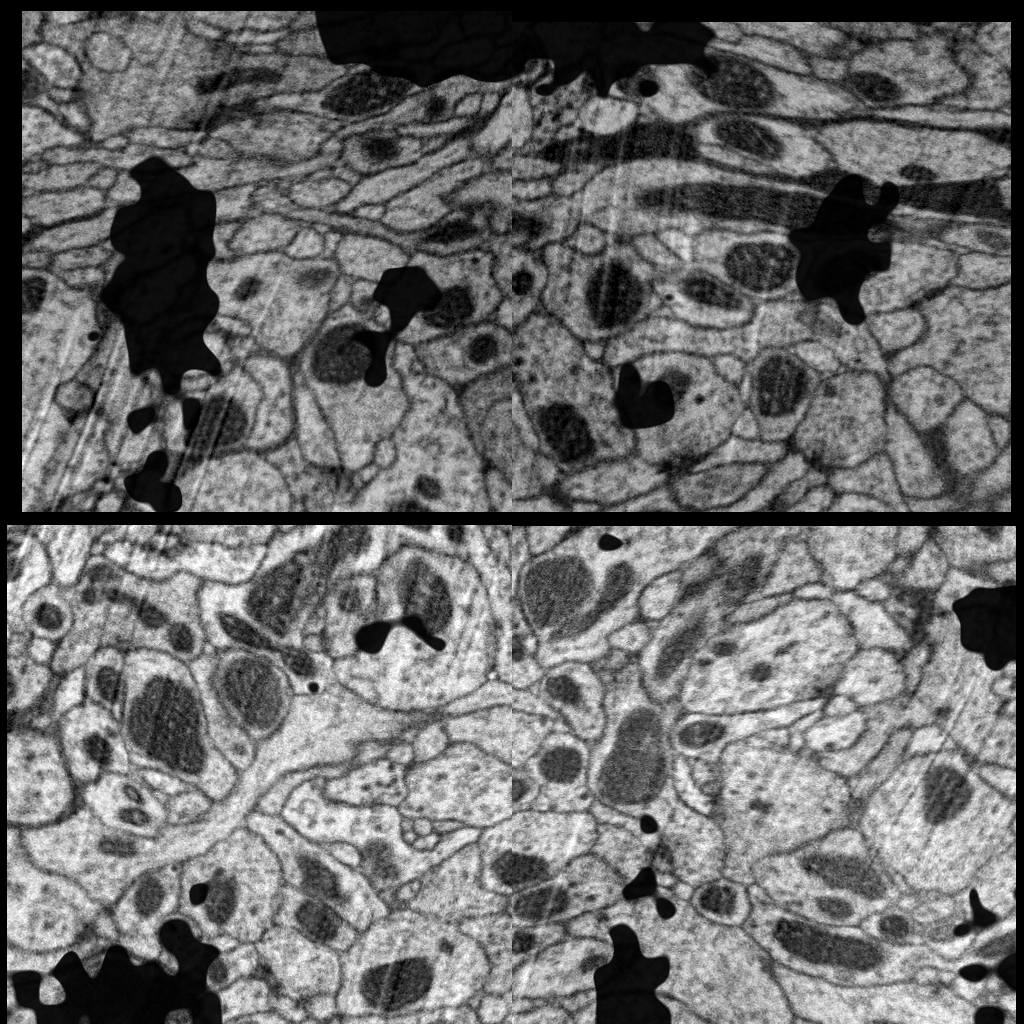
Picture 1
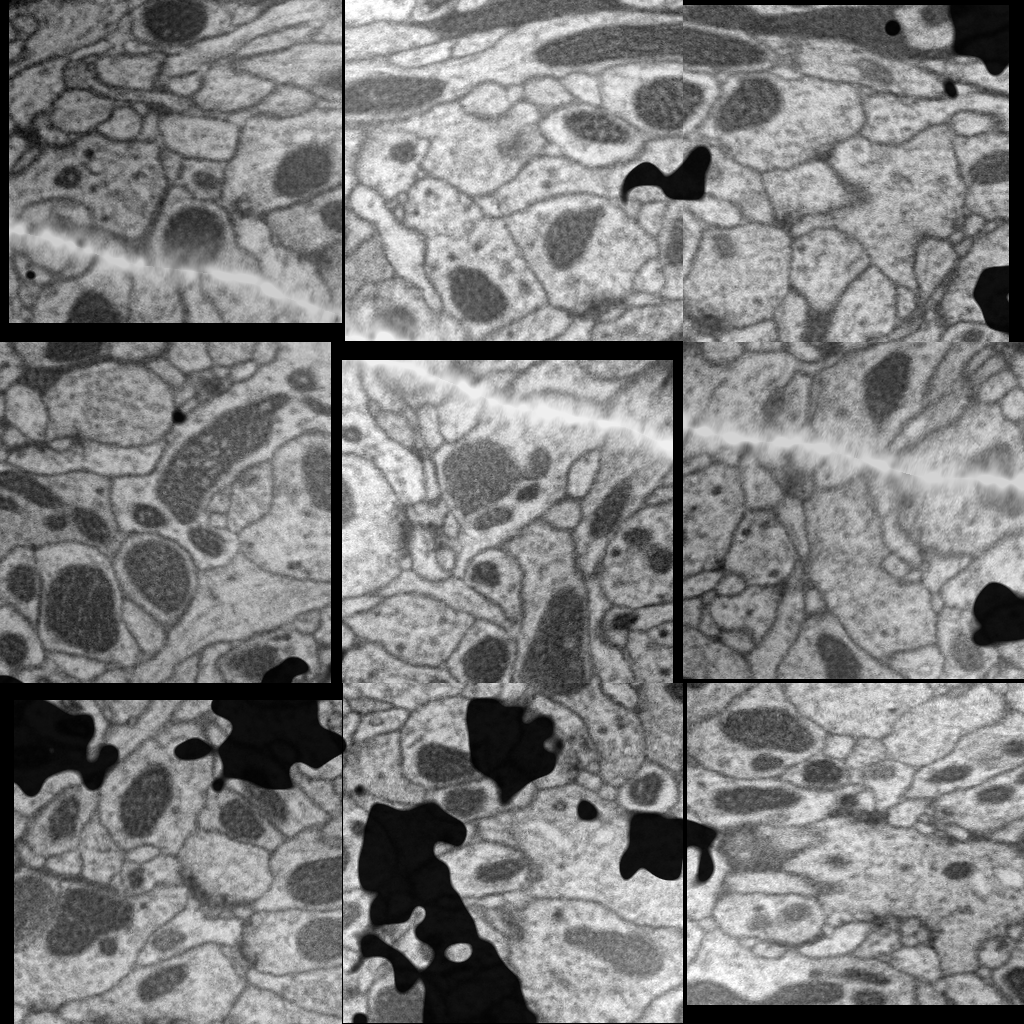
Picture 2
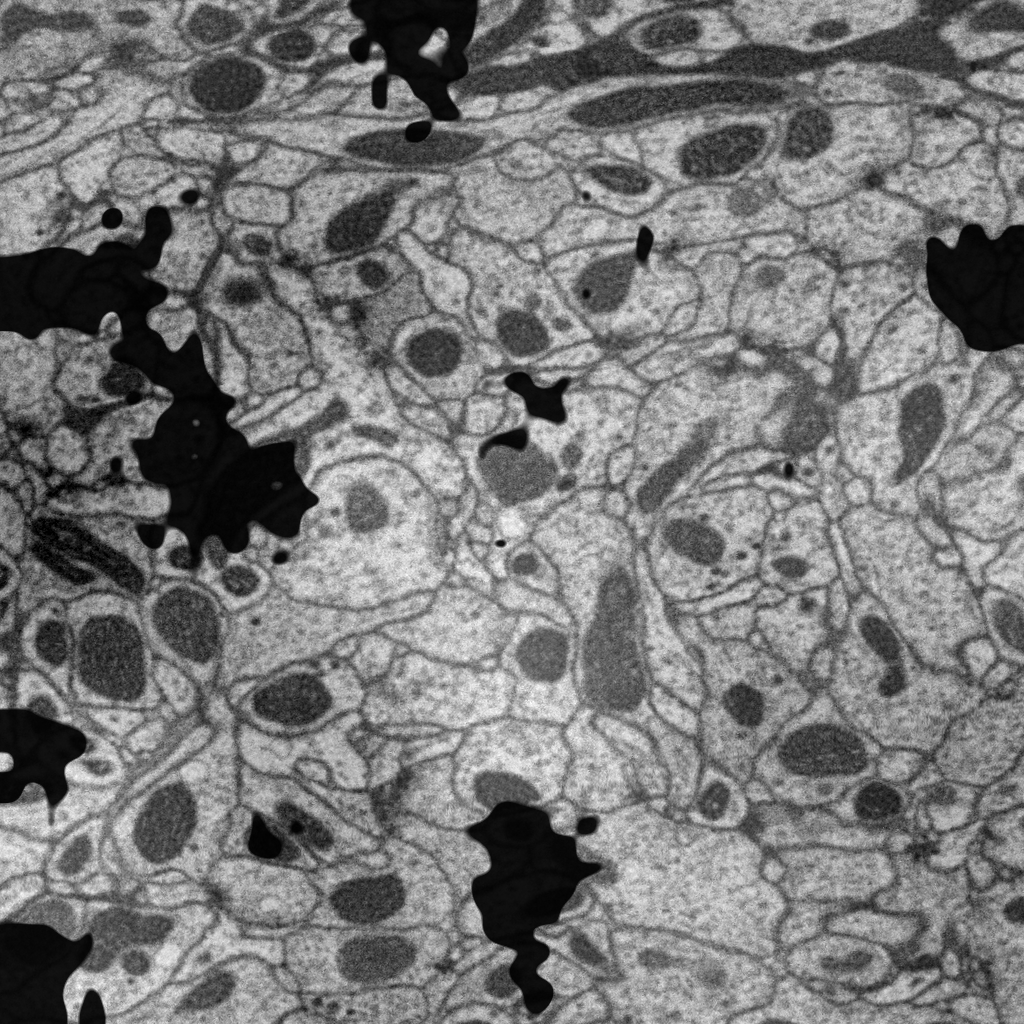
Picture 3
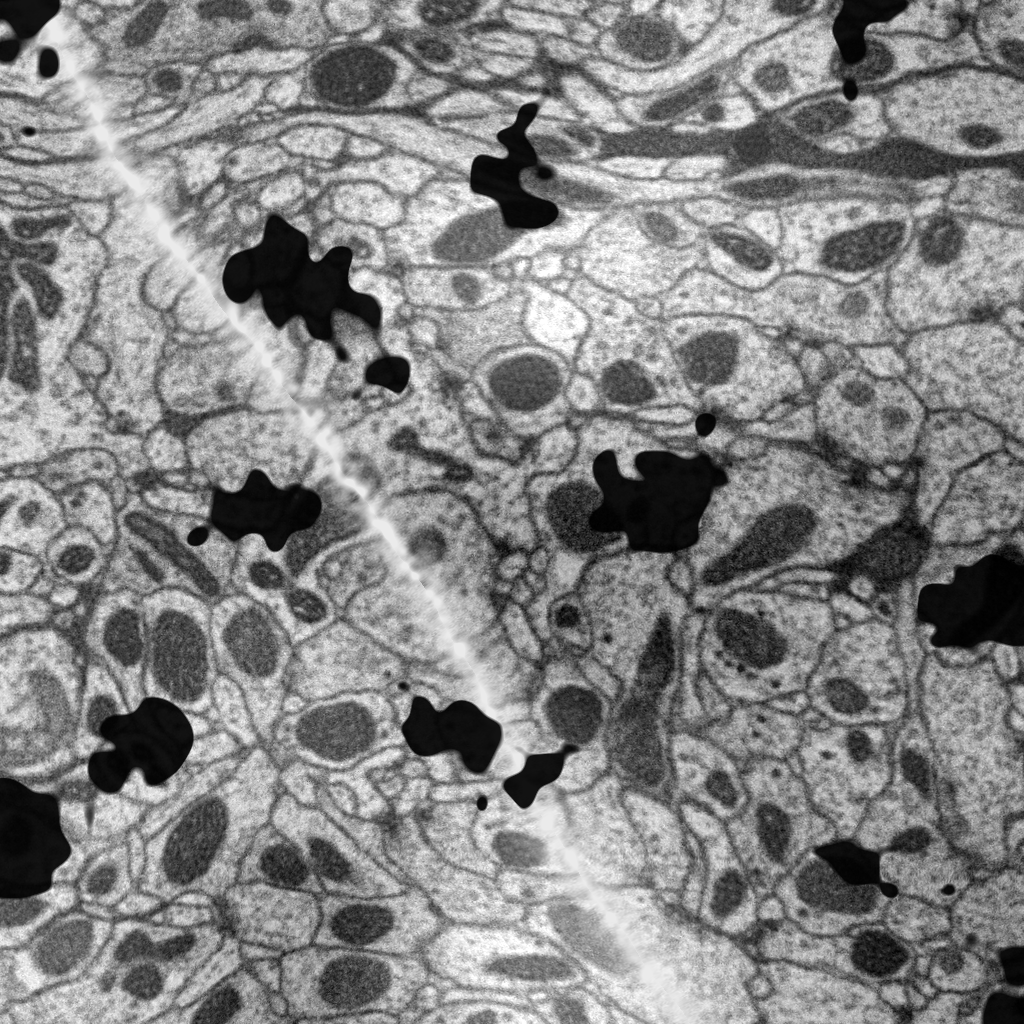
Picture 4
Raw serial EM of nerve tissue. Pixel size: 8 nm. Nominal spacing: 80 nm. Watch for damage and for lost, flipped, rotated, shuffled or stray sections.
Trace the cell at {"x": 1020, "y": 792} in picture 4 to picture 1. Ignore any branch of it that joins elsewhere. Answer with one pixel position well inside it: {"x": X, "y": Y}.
{"x": 959, "y": 683}

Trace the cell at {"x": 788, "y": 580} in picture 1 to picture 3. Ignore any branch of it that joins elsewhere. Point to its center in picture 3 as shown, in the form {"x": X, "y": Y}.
{"x": 753, "y": 461}

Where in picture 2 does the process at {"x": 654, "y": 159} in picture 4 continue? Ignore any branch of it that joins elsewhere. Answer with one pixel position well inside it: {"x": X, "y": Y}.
{"x": 440, "y": 52}

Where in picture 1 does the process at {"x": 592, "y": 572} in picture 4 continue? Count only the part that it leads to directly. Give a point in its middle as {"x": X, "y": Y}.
{"x": 629, "y": 767}

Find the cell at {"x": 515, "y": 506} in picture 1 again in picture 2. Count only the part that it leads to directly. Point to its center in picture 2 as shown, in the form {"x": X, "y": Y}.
{"x": 515, "y": 466}

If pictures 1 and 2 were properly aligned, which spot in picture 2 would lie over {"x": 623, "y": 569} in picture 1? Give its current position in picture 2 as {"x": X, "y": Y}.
{"x": 541, "y": 450}

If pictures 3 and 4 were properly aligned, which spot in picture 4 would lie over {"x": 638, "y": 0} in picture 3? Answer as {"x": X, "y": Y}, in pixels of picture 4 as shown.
{"x": 811, "y": 79}

